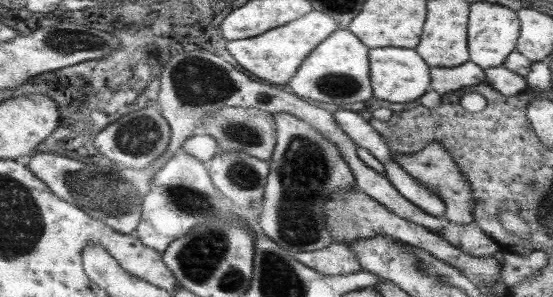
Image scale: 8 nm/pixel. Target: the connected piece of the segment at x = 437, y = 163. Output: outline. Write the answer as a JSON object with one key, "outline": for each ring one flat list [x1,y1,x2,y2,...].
{"outline":[[428,142,423,150,415,154,398,154,396,158,411,176,422,181,422,184,432,190,436,190,436,194,443,201,445,208,441,217,455,224,467,224,472,221,471,210,473,210,474,198,472,198,470,184,464,174,459,172,452,157,438,142]]}

